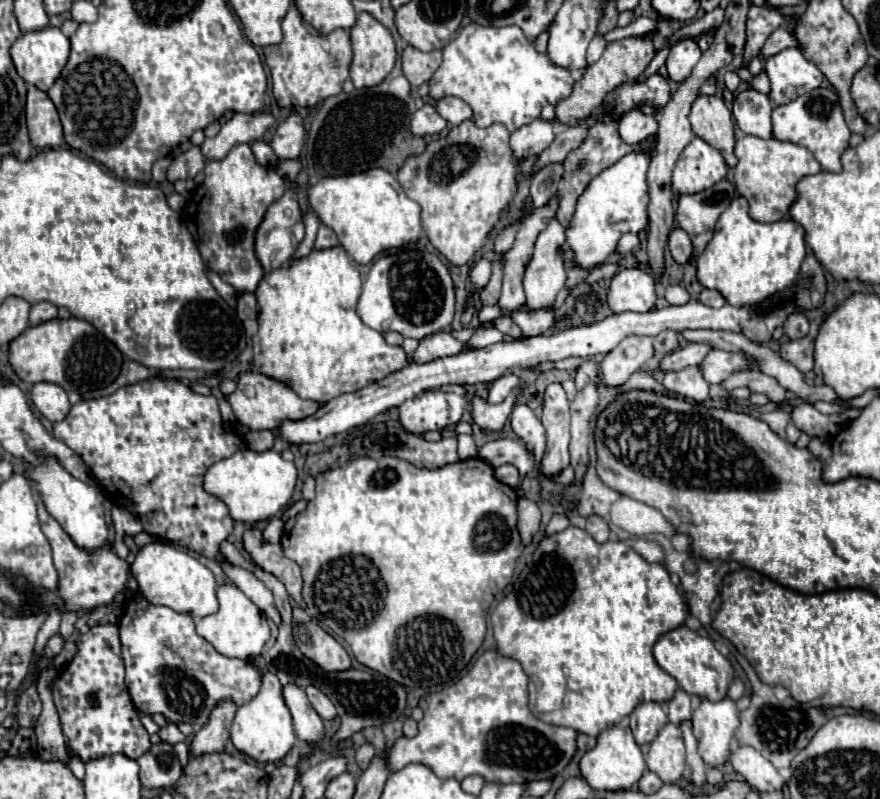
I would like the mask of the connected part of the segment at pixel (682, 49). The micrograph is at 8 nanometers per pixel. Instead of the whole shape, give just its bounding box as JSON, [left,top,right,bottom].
[666,40,702,82]

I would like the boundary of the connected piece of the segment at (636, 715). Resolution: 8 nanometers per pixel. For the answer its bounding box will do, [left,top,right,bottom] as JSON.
[630,702,668,746]

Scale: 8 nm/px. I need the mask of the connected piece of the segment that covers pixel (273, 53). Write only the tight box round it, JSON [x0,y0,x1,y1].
[264,6,352,106]

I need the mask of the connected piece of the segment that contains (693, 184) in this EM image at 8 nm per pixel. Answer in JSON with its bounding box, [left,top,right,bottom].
[672,138,728,194]

